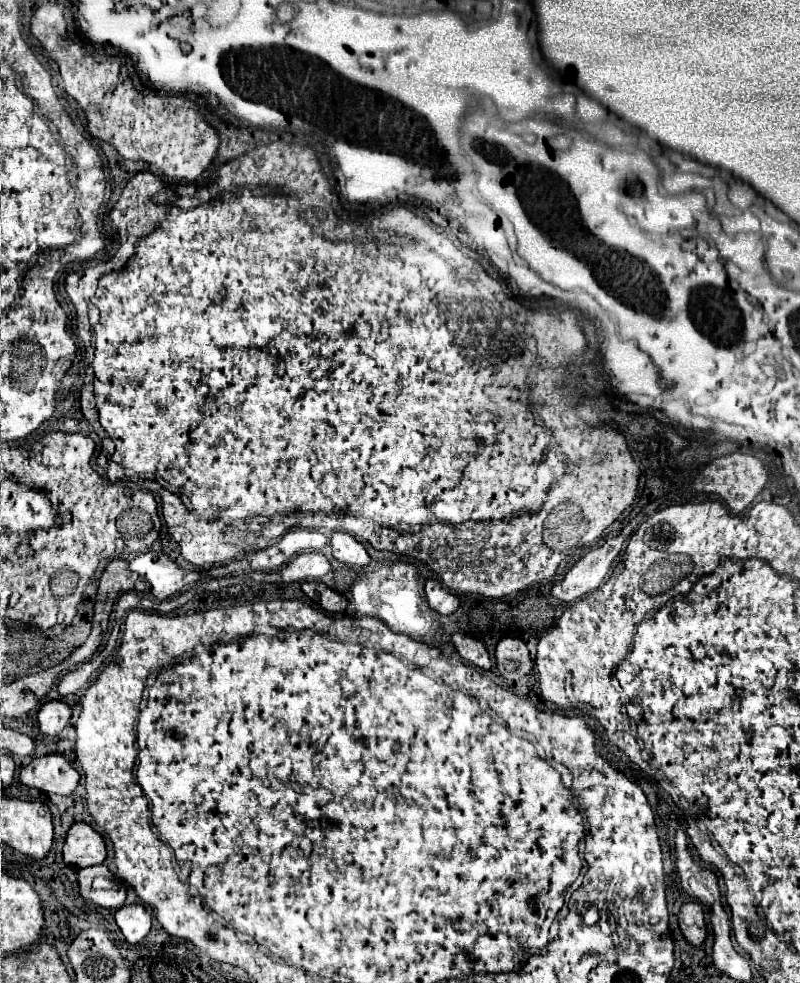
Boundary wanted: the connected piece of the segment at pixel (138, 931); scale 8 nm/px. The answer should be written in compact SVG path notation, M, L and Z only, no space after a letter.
M132 904L132 906L122 906L116 910L116 924L120 926L124 938L130 944L140 942L152 926L152 910L142 906L142 904Z

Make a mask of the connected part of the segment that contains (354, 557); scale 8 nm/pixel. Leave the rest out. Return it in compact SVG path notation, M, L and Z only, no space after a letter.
M344 532L332 534L330 546L332 546L332 556L342 564L358 566L358 568L364 568L370 564L370 556L366 548L350 534L344 534Z

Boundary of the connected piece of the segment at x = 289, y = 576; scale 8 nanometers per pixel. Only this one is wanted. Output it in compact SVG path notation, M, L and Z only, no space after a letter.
M300 554L280 570L284 582L310 582L320 580L330 572L330 562L324 554Z

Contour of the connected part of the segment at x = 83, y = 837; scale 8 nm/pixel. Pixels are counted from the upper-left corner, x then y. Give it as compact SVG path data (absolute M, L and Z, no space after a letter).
M76 822L66 834L62 854L68 866L86 868L86 866L104 862L106 844L104 844L104 838L96 830L92 830L88 824Z

